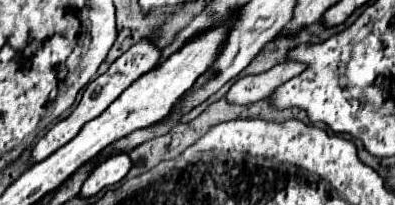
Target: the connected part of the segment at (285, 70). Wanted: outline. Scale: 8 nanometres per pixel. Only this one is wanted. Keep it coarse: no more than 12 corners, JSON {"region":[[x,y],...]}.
{"region":[[281,63],[267,73],[243,77],[227,99],[249,105],[305,71],[305,63]]}

